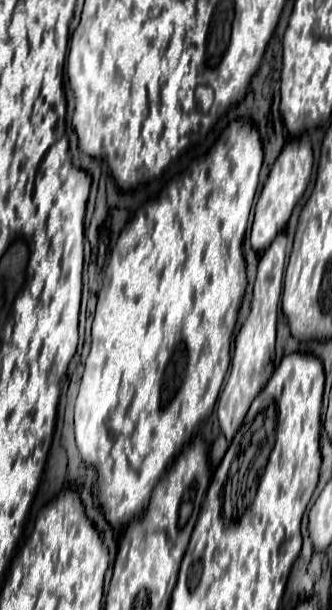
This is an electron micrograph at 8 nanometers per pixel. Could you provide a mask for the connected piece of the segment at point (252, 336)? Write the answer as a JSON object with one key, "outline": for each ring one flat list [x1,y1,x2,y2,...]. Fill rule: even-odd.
{"outline":[[279,232,269,248,265,248,259,256,257,266,257,280,253,288,253,302,251,312,247,320,243,322,237,338,235,338,235,352,231,358,231,370,229,378,219,394,217,400,217,418,221,432,227,440,235,436,239,430,253,398,261,392,269,376,273,374,273,356,275,356,275,320,277,320,277,304,281,296,283,286,283,270,285,270,285,246,287,246,287,234]]}

